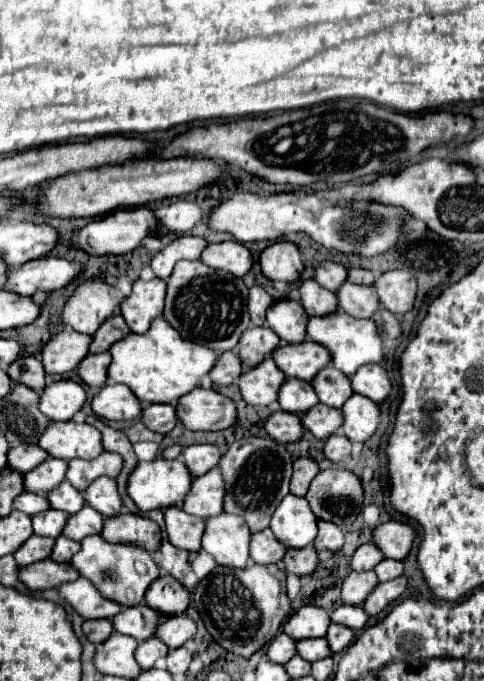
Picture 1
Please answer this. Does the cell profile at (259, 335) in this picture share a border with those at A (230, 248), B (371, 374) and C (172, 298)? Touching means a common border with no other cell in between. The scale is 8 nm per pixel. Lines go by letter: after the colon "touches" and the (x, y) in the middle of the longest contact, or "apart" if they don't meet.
A: apart
B: apart
C: touches (241, 334)

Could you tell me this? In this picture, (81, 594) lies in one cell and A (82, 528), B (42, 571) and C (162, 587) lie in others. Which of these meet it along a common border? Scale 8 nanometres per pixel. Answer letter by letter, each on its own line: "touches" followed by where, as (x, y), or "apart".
A: apart
B: touches (67, 581)
C: apart

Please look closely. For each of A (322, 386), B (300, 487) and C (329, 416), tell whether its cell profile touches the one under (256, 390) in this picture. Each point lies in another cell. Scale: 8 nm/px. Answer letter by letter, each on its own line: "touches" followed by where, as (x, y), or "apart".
A: apart
B: apart
C: apart

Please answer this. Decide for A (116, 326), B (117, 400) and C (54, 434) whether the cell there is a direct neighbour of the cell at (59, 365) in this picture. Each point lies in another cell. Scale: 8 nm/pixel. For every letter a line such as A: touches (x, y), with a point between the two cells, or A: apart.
A: touches (89, 345)
B: apart
C: apart

